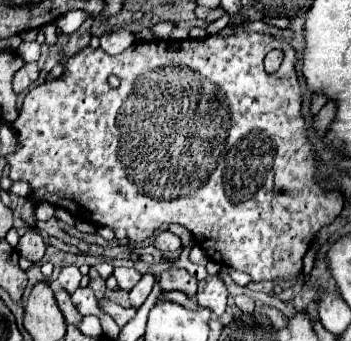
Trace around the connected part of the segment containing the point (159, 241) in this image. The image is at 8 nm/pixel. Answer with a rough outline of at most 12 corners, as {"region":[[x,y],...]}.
{"region":[[160,232],[154,246],[162,252],[174,252],[182,246],[172,232]]}

